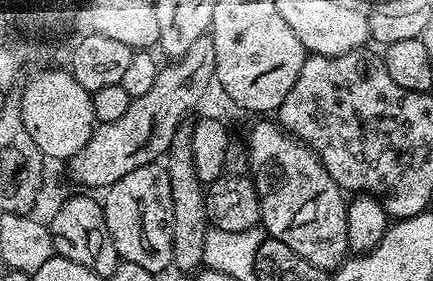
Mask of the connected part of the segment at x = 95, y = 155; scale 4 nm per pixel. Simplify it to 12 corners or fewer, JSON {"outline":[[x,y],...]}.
{"outline":[[202,37],[67,163],[113,186],[163,159],[216,76]]}

